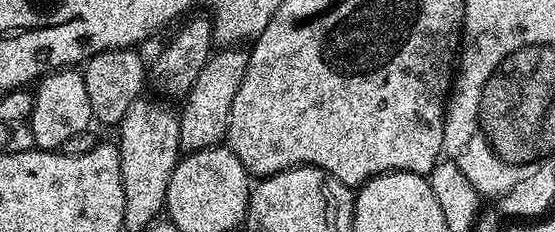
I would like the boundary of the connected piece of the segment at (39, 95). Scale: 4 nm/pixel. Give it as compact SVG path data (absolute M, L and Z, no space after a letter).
M62 69L41 76L33 91L33 112L27 124L27 130L33 134L34 148L57 151L63 145L63 141L75 137L75 133L90 130L93 122L91 100L87 97L85 76L80 70Z

